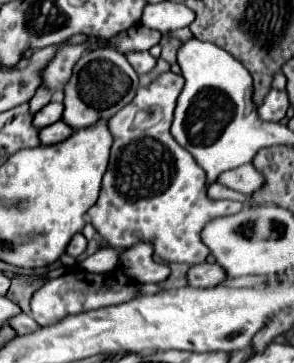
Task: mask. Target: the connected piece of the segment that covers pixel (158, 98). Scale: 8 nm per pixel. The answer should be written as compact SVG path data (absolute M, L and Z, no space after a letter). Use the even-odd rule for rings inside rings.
M163 72L149 86L137 88L135 98L109 120L115 142L109 168L103 176L101 196L89 210L89 218L101 238L115 248L131 248L145 240L165 262L199 264L209 256L209 250L205 250L205 244L199 240L201 228L213 220L213 216L239 212L243 204L209 200L203 168L173 140L169 124L173 120L173 102L181 92L181 84L183 78L179 74ZM153 108L157 108L159 120L143 124L137 116L151 116L155 114Z

